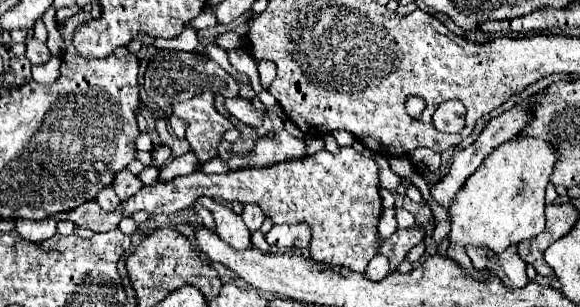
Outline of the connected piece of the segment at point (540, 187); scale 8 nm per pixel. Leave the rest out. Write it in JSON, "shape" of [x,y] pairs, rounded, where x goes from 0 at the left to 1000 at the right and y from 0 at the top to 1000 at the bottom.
{"shape":[[[883,450],[869,463],[862,482],[848,489],[841,515],[828,534],[828,547],[800,593],[793,625],[786,632],[783,658],[772,678],[776,697],[776,795],[793,795],[800,808],[845,808],[852,827],[869,821],[883,795],[897,795],[903,782],[924,775],[938,749],[938,619],[955,547],[959,489],[945,463],[931,450]]]}

